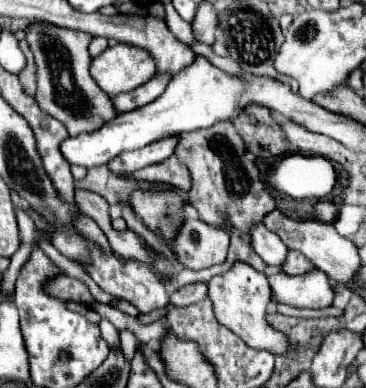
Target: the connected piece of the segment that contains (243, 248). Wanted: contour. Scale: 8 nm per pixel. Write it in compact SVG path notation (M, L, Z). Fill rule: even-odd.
M217 122L207 130L183 132L179 136L175 156L179 158L179 162L183 162L183 166L187 166L193 182L189 190L189 204L197 208L203 222L227 230L231 236L231 246L223 264L215 264L201 271L183 269L173 278L160 278L164 285L178 290L187 284L209 281L211 274L223 274L231 268L235 260L247 262L259 272L267 270L267 264L251 250L251 226L255 226L255 222L261 222L265 214L275 210L275 200L265 184L259 180L259 170L255 162L247 160L243 154L245 144L231 122Z

